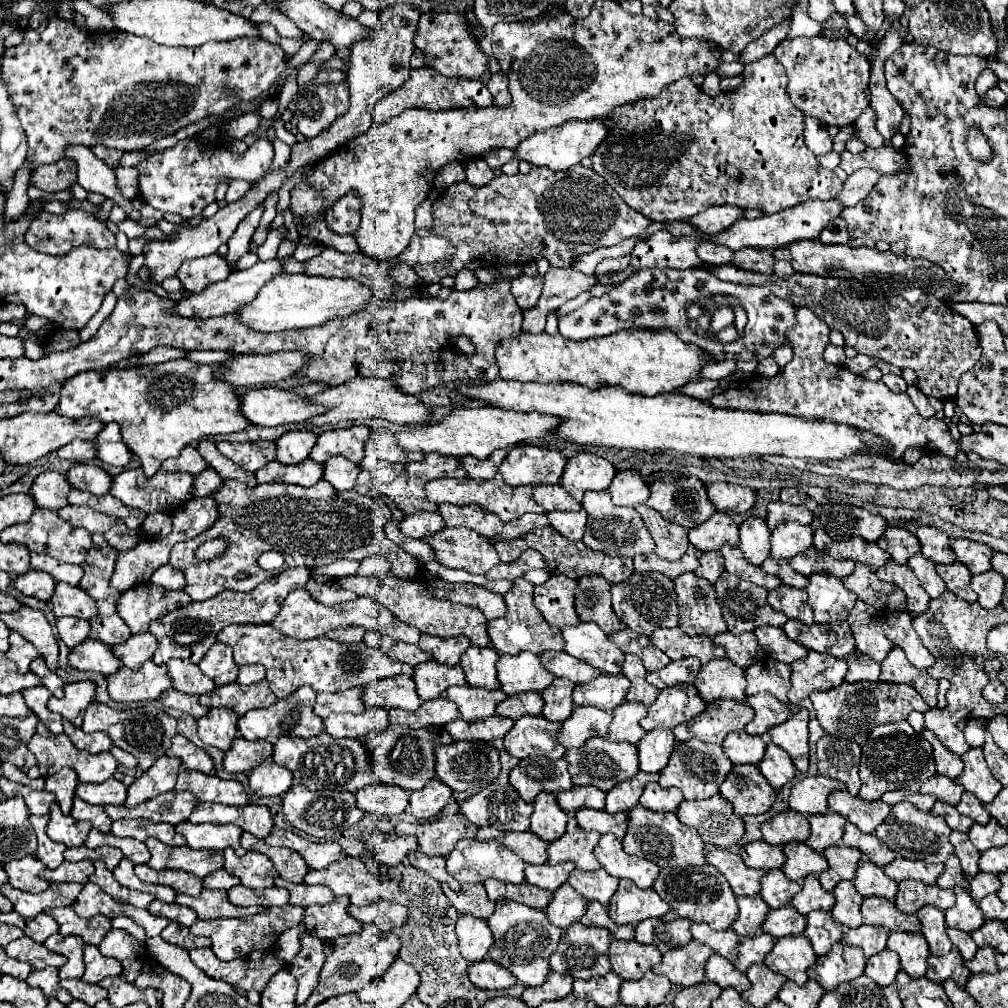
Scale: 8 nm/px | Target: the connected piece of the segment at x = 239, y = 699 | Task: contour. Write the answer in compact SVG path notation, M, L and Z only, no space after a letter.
M265 679L259 683L253 683L253 685L239 685L239 683L221 685L221 687L215 687L211 693L205 693L199 697L201 705L205 705L209 709L211 707L229 707L239 717L251 709L267 707L275 701L277 699L273 697Z

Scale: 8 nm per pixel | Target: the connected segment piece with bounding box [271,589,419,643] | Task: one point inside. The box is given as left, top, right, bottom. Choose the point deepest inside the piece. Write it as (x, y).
(301, 617)

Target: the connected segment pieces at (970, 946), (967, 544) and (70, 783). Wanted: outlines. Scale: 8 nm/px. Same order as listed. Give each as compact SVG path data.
M949 927L949 929L947 929L947 935L949 935L953 947L959 949L959 953L961 953L963 959L971 959L971 957L975 957L975 953L977 953L979 947L975 945L975 941L971 939L969 933L959 931L959 929L951 929L951 927Z
M953 539L953 551L957 555L957 559L967 565L967 569L973 575L985 573L991 569L991 555L993 551L977 541L969 541L969 539Z
M63 767L59 773L45 779L45 789L57 797L57 803L61 805L61 811L65 815L71 813L77 783L79 783L77 773L71 767Z

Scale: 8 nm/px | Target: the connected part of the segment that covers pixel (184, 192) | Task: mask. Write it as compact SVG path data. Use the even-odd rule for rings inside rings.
M197 139L179 141L175 147L155 153L139 169L139 193L161 213L179 213L185 219L197 217L203 207L215 201L215 187L221 177L245 179L255 183L271 167L273 145L267 139L257 139L243 155L233 155L219 141L201 143Z

